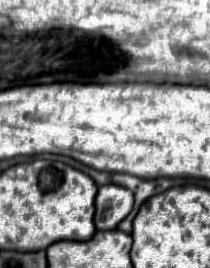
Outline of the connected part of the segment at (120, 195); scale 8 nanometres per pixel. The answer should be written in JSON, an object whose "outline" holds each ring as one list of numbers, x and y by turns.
{"outline":[[104,184,96,194,94,224,98,230,114,230,130,214,134,196,128,188,118,184]]}

